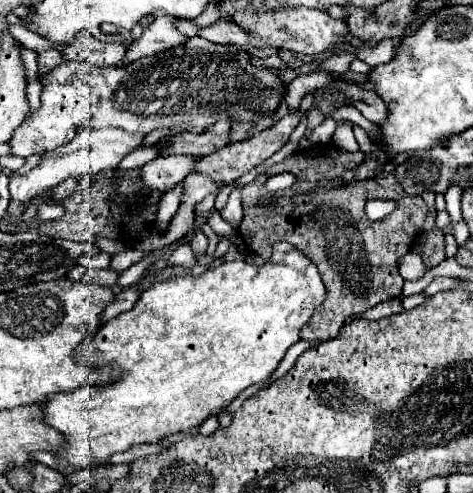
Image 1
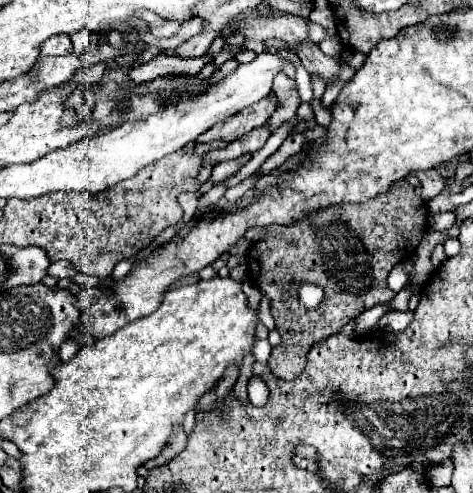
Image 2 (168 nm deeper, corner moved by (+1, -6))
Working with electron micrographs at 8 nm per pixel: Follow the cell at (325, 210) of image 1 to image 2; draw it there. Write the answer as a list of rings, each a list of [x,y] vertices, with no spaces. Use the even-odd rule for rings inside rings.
[[[402,179],[394,183],[390,191],[366,203],[340,203],[316,211],[290,227],[276,225],[276,237],[272,239],[272,243],[270,239],[264,239],[258,245],[254,245],[250,257],[252,261],[250,275],[256,287],[270,299],[270,311],[276,321],[276,329],[280,329],[278,333],[282,335],[282,345],[272,349],[268,361],[268,365],[272,367],[270,371],[280,379],[294,379],[304,369],[306,355],[316,341],[326,339],[332,333],[338,333],[348,321],[356,319],[362,311],[394,299],[396,293],[388,287],[386,277],[396,263],[416,253],[426,223],[428,223],[428,209],[424,199],[416,193],[414,185]],[[294,283],[314,283],[322,287],[324,289],[322,305],[318,309],[306,309],[304,305],[300,305],[296,293],[290,293],[290,289],[286,289],[286,287],[294,287]]]

